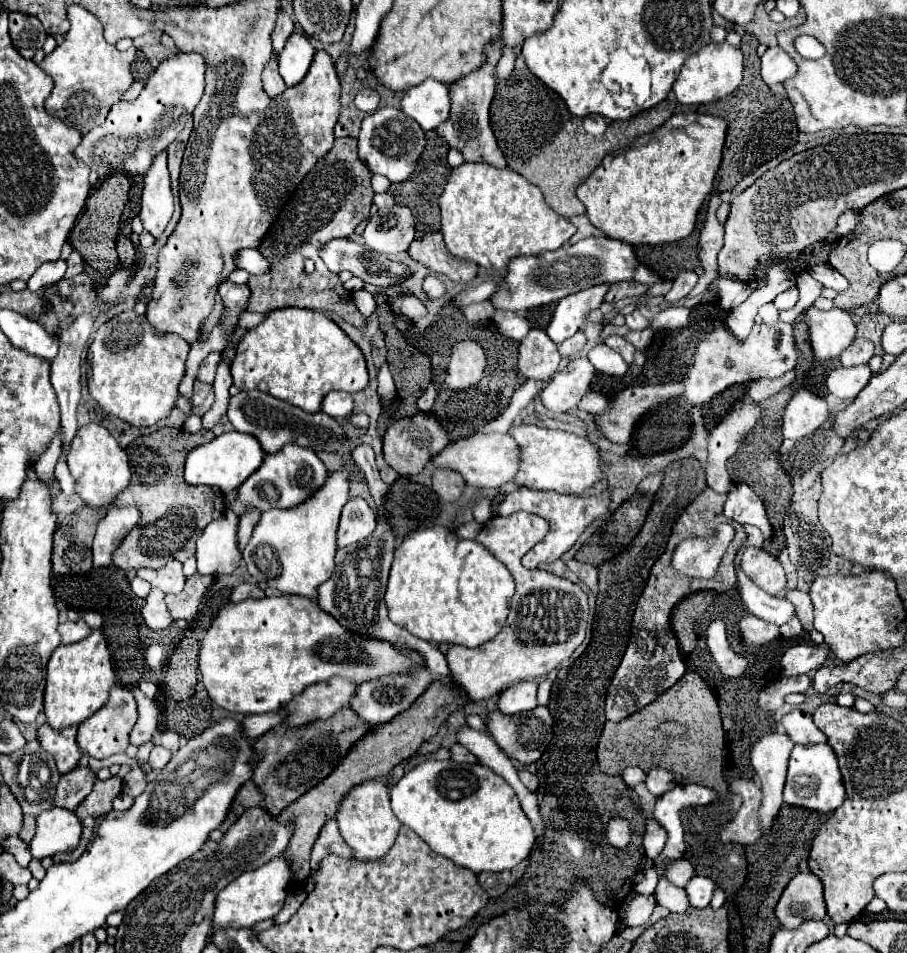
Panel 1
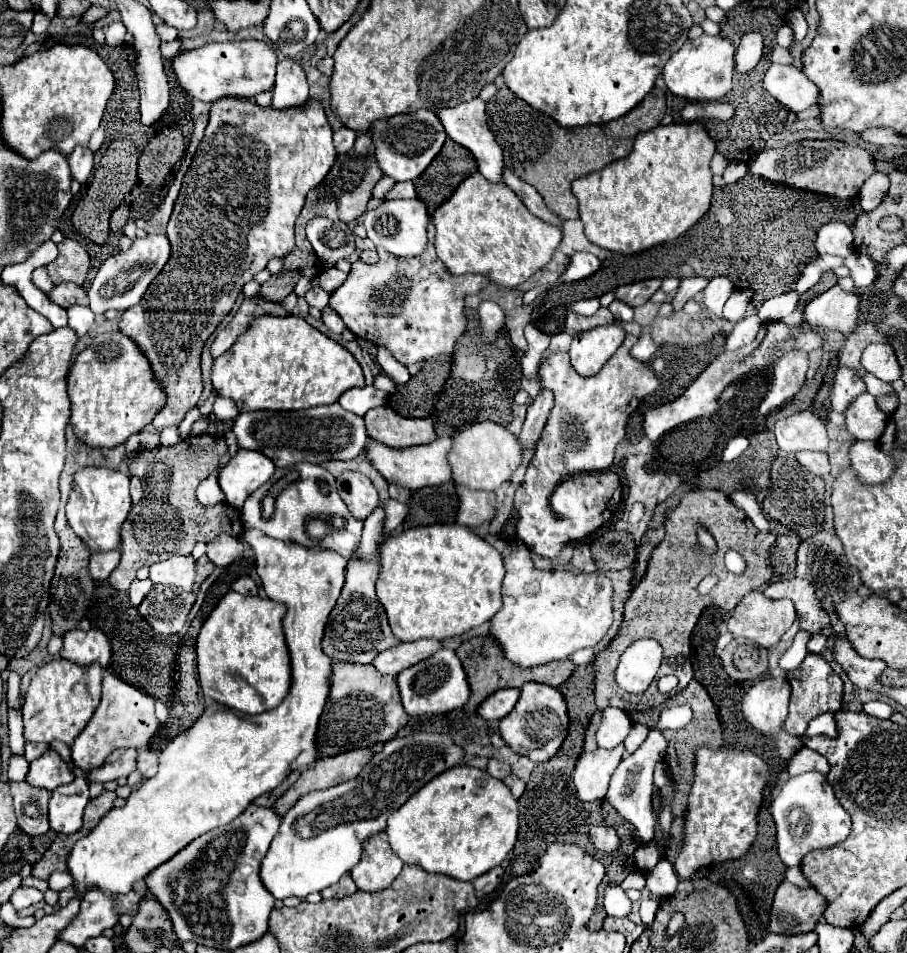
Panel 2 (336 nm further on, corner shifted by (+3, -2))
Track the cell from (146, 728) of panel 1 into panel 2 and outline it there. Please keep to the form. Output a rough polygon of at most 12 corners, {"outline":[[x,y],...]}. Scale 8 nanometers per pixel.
{"outline":[[114,750],[92,782],[118,780],[136,770],[136,750]]}

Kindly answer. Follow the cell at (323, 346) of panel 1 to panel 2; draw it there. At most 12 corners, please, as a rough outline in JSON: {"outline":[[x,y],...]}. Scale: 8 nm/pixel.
{"outline":[[298,316],[258,318],[214,360],[238,412],[328,406],[366,386]]}

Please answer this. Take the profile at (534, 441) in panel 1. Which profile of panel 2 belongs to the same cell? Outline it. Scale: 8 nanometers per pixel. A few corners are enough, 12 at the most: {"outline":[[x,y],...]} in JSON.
{"outline":[[494,422],[464,428],[452,480],[496,490],[520,466],[518,438]]}

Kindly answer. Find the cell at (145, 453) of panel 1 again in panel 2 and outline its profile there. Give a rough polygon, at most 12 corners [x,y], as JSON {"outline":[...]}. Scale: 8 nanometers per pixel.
{"outline":[[202,434],[128,460],[144,496],[122,524],[108,578],[232,534],[240,512],[202,506],[198,484],[226,454]]}

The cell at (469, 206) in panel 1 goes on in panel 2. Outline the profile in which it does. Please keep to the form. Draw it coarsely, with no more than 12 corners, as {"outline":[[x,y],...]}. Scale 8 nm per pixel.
{"outline":[[466,178],[434,210],[452,274],[516,288],[562,240],[506,184]]}

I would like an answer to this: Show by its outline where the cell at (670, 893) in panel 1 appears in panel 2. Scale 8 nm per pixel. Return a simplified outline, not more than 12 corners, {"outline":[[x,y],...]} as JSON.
{"outline":[[642,900],[640,918],[646,926],[654,922],[660,902]]}

